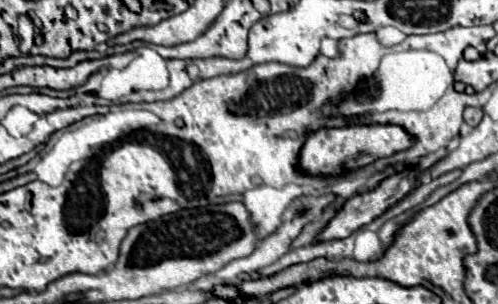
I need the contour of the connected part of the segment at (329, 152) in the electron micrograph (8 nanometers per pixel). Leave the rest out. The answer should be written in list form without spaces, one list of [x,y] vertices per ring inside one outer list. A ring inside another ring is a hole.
[[[345,126],[345,128],[323,128],[317,132],[311,132],[305,140],[299,156],[299,166],[309,174],[323,174],[323,176],[335,176],[341,172],[341,164],[347,164],[351,170],[357,166],[365,166],[377,158],[391,156],[395,152],[401,152],[413,144],[413,138],[401,128],[401,126]]]

